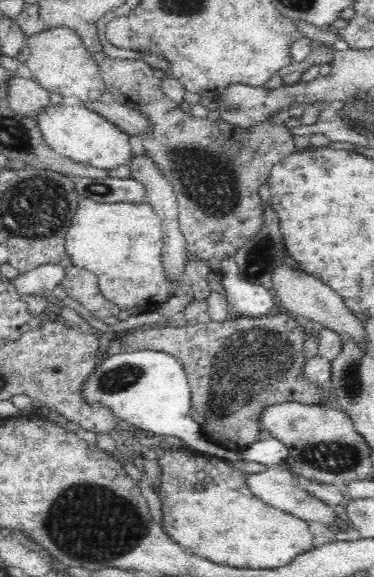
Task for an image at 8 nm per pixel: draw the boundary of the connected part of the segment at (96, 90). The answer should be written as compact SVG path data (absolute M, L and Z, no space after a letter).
M60 25L28 36L28 44L30 56L25 64L41 87L59 93L67 101L75 102L97 101L106 90L98 64L74 29Z

